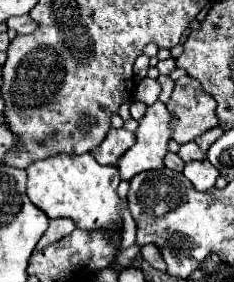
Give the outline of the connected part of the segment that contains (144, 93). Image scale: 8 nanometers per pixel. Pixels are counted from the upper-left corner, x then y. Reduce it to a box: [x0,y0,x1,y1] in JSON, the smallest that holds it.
[135,77,161,105]

